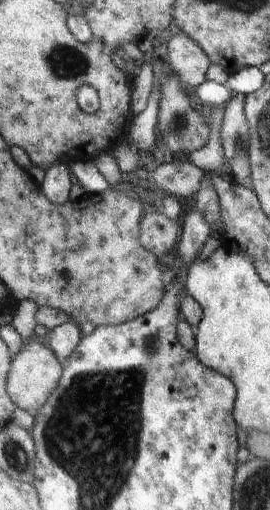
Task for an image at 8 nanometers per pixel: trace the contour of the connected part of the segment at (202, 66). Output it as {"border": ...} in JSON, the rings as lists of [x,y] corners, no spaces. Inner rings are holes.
{"border":[[[187,34],[175,35],[168,41],[167,56],[165,58],[173,74],[177,74],[181,81],[196,90],[206,78],[210,57],[205,50]]]}

